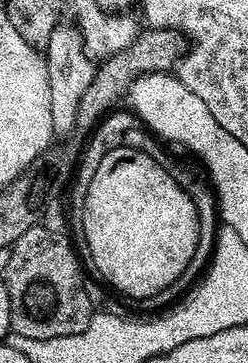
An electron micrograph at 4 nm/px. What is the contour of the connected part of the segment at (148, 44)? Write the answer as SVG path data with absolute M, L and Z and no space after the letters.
M143 29L138 39L128 48L124 48L124 52L113 54L95 69L92 84L88 84L88 92L84 92L78 105L77 129L86 130L85 132L93 131L96 123L111 113L121 103L118 102L121 98L123 101L129 95L130 85L137 78L142 78L146 74L164 74L173 71L187 50L188 39L179 31Z

